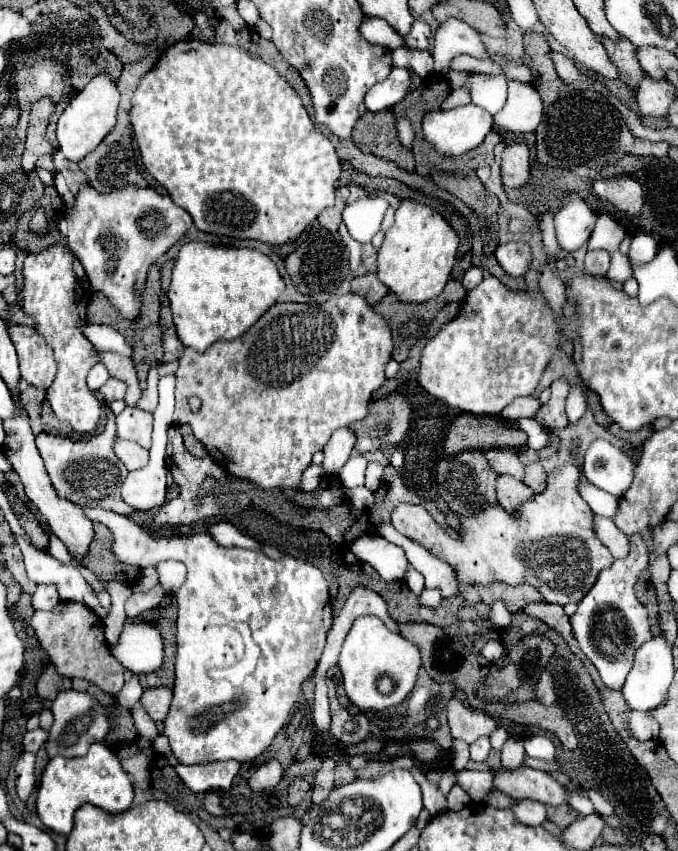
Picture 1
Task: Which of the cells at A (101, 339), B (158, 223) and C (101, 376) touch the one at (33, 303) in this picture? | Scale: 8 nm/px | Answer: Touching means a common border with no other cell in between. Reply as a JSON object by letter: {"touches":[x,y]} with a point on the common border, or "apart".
{"A":{"touches":[85,335]},"B":{"touches":[81,265]},"C":{"touches":[86,377]}}

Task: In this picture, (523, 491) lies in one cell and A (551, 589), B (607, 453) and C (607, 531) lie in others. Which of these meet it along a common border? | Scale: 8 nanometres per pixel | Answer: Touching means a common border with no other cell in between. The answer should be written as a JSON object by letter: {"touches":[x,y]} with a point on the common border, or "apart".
{"A":{"touches":[515,510]},"B":"apart","C":"apart"}

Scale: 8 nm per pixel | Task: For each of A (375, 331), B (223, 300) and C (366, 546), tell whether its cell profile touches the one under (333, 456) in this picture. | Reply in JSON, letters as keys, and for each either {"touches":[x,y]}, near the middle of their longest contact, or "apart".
{"A":{"touches":[332,433]},"B":"apart","C":"apart"}

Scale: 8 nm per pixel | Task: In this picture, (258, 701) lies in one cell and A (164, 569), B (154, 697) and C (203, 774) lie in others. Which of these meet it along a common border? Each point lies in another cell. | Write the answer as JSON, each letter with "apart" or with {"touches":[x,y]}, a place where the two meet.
{"A":{"touches":[179,561]},"B":{"touches":[169,706]},"C":{"touches":[211,762]}}

